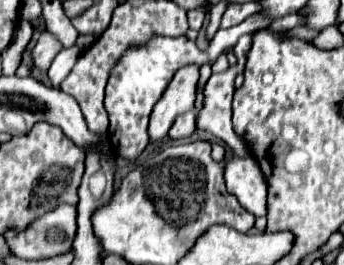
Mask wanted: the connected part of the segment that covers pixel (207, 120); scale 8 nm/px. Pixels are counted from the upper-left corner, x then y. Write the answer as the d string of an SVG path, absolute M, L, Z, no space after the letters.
M251 34L241 36L241 40L233 46L233 54L237 56L237 64L233 64L233 66L229 66L225 72L213 74L213 76L209 78L209 82L205 84L205 90L203 90L203 108L197 112L197 128L215 134L215 136L221 138L221 140L227 140L227 146L233 150L233 154L237 154L237 156L241 156L241 158L243 158L243 156L249 156L249 148L247 148L245 140L239 138L239 136L233 132L233 126L231 126L231 98L233 98L233 92L235 92L235 78L237 78L237 74L241 74L243 68L245 68L245 54L249 52L249 46L251 46Z

